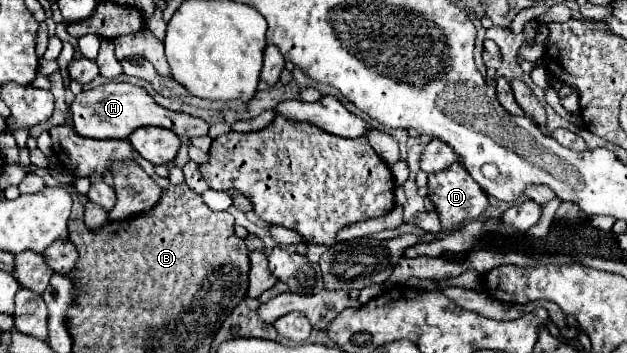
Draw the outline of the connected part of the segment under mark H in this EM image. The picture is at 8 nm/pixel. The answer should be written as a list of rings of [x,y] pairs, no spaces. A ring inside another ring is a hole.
[[[106,83],[96,89],[82,91],[80,95],[76,95],[76,99],[70,105],[70,117],[72,117],[76,133],[80,133],[82,137],[92,137],[92,139],[128,139],[128,135],[134,129],[148,127],[148,125],[170,129],[180,139],[200,137],[200,135],[206,135],[210,129],[210,125],[204,119],[192,117],[188,113],[170,111],[158,105],[144,87],[130,85],[130,83]]]

